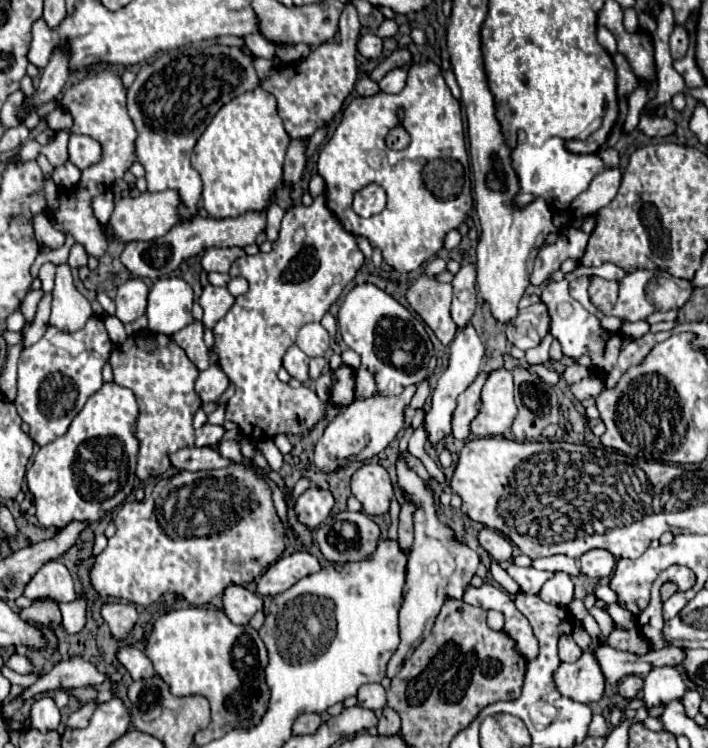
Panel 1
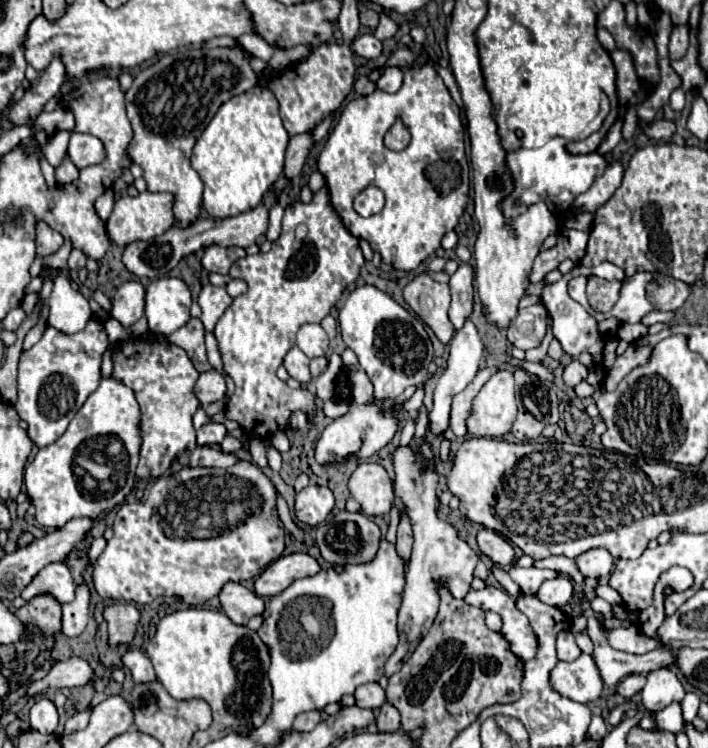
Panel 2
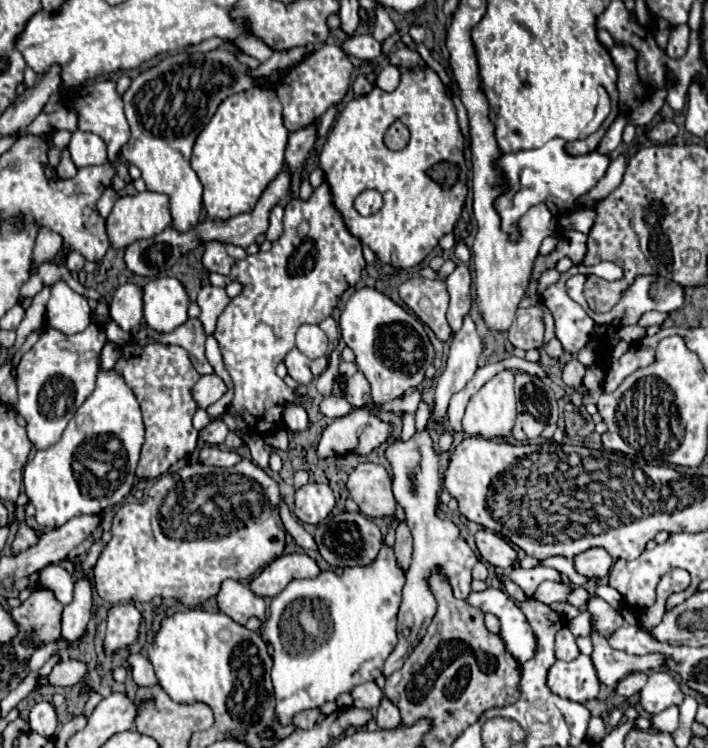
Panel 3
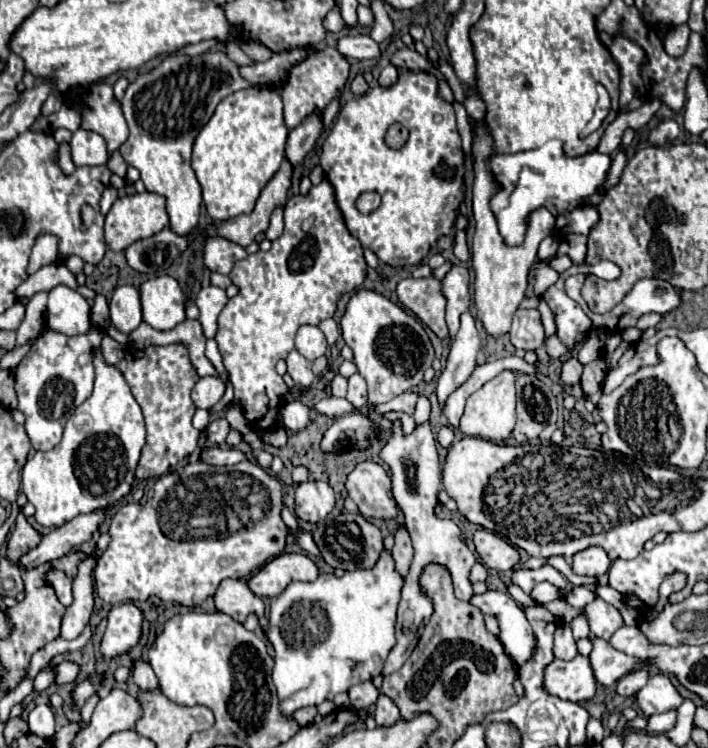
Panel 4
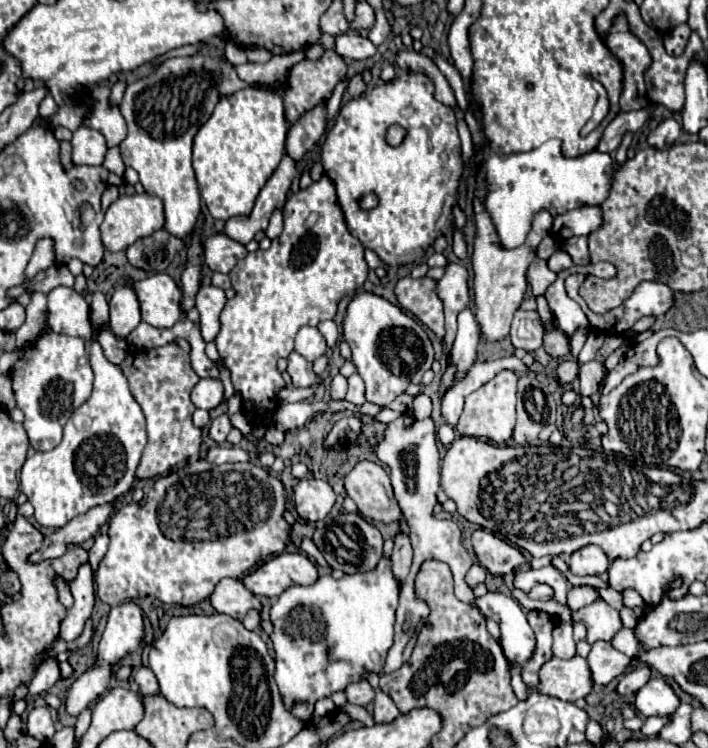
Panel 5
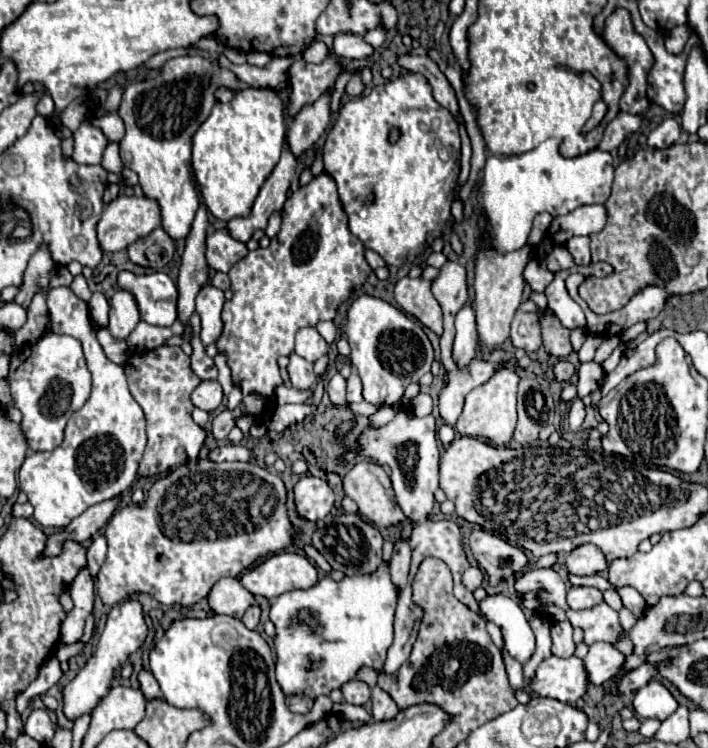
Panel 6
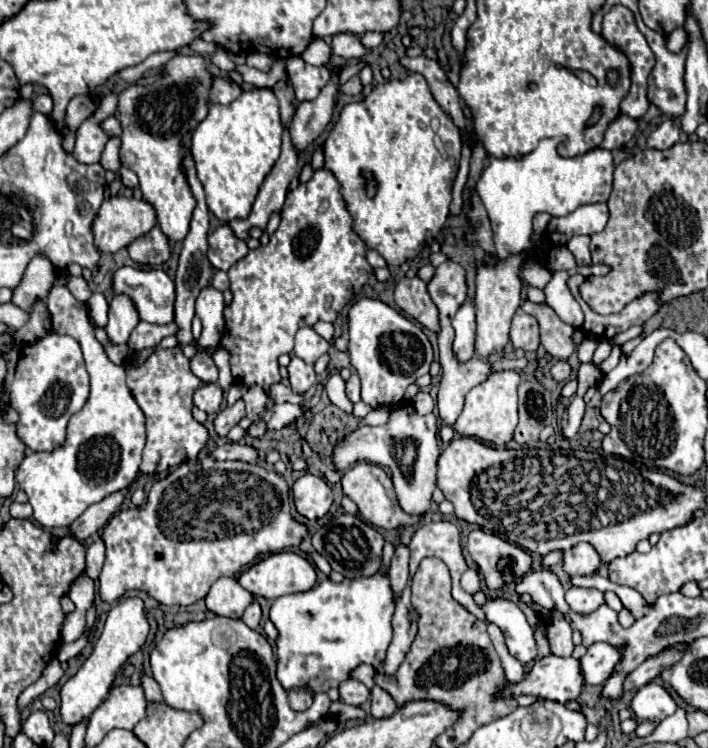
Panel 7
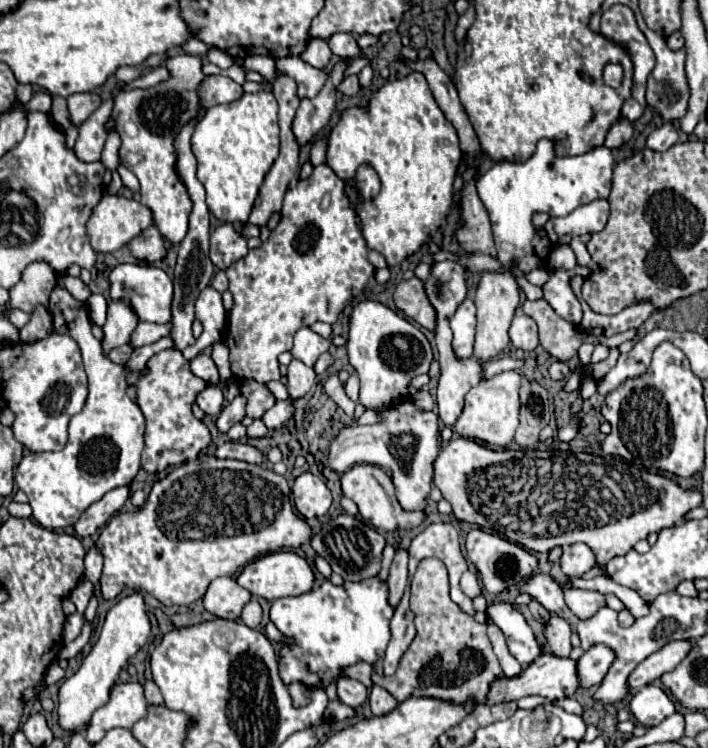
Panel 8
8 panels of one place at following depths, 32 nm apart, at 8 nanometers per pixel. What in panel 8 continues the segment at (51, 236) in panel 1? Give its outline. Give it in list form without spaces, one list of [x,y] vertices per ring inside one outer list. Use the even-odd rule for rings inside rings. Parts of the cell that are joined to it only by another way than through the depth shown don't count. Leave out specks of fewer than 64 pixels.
[[[32,262],[20,282],[10,288],[10,306],[20,308],[24,312],[32,312],[38,304],[48,304],[48,296],[56,286],[56,272],[50,268],[48,262]]]

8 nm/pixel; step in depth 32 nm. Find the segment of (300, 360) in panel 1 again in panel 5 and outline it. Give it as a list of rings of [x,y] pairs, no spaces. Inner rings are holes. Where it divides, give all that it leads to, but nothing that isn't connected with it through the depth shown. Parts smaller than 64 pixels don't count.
[[[292,352],[288,356],[288,374],[292,376],[292,384],[296,388],[306,388],[306,386],[314,386],[316,384],[316,374],[312,372],[312,364],[300,356],[298,352]]]

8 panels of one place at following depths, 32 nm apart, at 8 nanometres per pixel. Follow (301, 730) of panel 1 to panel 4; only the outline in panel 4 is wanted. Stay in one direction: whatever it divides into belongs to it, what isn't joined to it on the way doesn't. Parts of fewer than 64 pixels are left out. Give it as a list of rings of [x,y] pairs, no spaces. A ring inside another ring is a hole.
[[[302,708],[300,712],[294,712],[294,720],[300,724],[300,728],[308,728],[314,724],[318,716],[318,710],[316,708]]]

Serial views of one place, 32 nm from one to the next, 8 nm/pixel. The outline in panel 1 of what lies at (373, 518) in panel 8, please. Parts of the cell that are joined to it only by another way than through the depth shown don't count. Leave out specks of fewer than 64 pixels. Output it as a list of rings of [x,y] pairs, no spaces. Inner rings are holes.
[[[364,464],[358,468],[352,476],[350,488],[368,516],[388,514],[394,488],[388,472],[380,464]]]

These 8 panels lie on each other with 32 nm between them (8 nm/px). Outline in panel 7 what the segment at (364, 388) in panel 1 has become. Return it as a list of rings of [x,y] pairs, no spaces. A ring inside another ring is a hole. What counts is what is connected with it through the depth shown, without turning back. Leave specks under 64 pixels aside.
[[[352,372],[352,376],[348,378],[346,382],[346,394],[348,394],[348,400],[350,402],[360,402],[360,378],[356,372]]]

